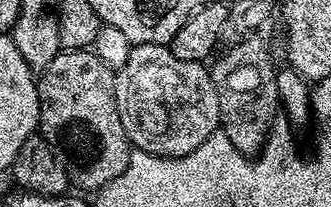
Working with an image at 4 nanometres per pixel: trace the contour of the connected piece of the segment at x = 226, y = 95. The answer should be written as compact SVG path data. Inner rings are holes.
M259 36L237 40L213 66L210 72L218 91L220 131L230 143L247 157L259 156L278 119L281 100L277 86L277 70L272 67L270 53Z

